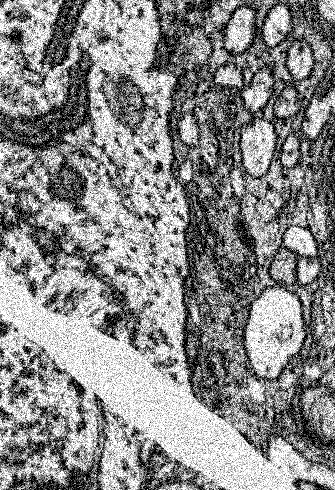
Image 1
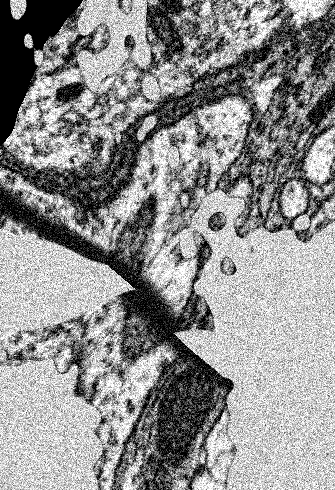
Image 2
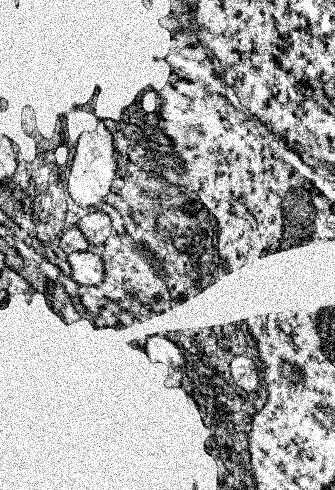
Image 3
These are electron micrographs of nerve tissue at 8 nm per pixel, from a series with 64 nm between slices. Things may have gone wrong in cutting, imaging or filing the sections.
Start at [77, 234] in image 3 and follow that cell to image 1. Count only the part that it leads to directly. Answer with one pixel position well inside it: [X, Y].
[306, 268]

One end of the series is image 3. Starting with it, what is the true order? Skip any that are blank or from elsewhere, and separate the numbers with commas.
3, 1, 2

